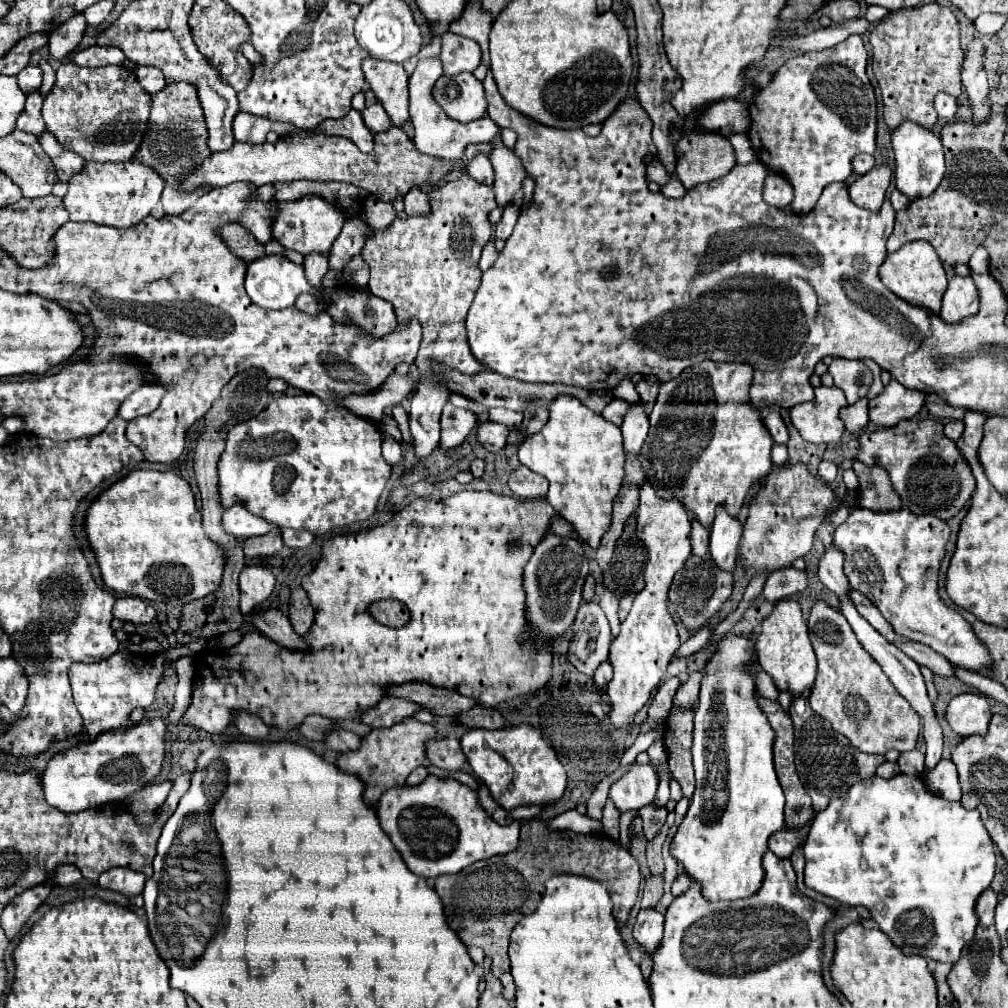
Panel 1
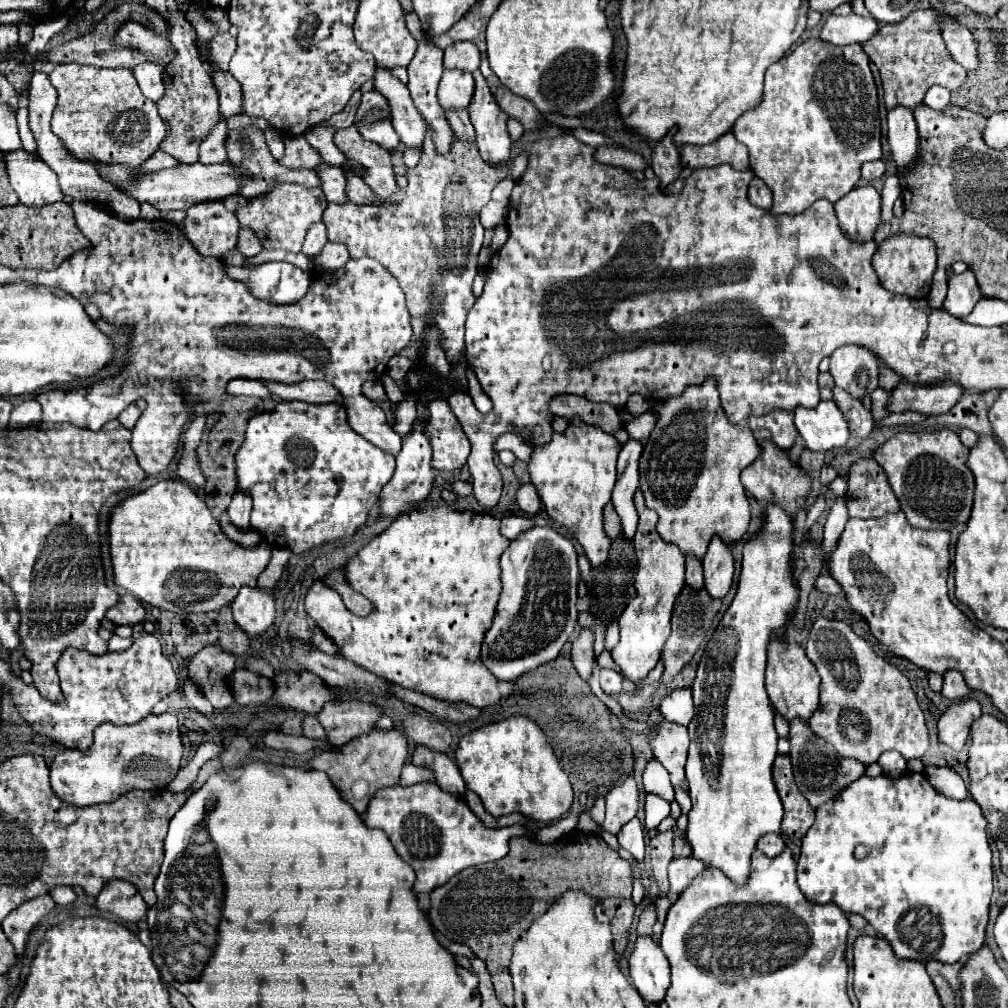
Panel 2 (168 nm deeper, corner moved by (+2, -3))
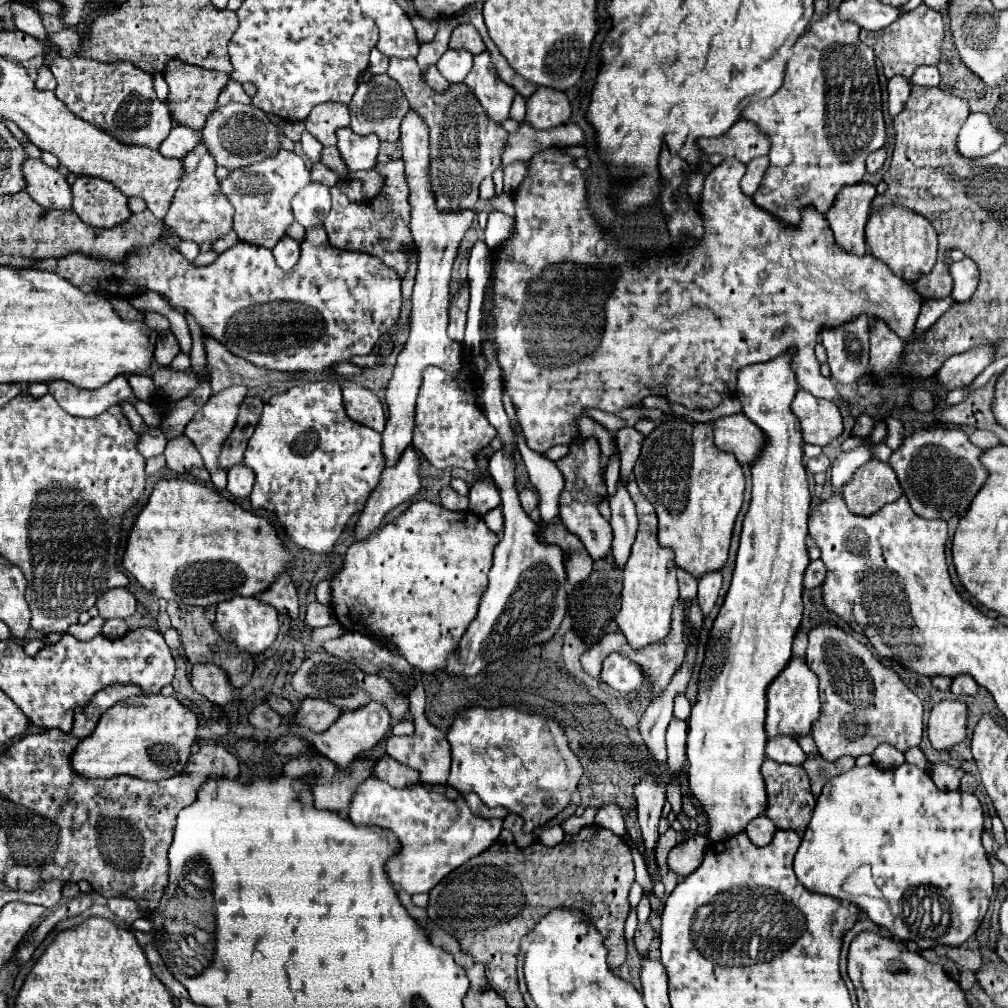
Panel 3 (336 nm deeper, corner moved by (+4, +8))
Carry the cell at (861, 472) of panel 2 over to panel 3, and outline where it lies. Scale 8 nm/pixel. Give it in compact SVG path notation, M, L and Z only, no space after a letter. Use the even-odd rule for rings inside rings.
M872 458L854 472L852 480L844 486L844 502L854 514L870 516L884 504L902 496L898 478L890 464Z

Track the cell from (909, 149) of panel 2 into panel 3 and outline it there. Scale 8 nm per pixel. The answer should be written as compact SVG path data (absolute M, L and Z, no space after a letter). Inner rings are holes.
M894 76L888 80L888 112L892 118L896 118L910 96L910 82L902 80L902 76Z

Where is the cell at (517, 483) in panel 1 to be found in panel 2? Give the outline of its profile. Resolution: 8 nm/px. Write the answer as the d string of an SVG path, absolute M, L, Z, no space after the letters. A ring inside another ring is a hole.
M522 485L518 489L516 499L518 499L518 507L528 517L534 517L534 515L538 515L542 511L542 503L540 503L540 497L538 497L534 485Z

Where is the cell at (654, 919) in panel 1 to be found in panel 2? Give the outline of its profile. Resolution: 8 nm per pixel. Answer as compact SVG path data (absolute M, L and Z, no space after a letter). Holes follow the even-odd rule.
M638 937L630 957L630 979L642 999L660 1005L670 987L670 965L652 937Z

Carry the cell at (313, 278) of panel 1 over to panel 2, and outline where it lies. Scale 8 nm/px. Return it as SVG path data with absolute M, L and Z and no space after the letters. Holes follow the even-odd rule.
M314 223L310 229L308 229L308 235L306 235L306 241L304 241L304 247L302 247L302 253L306 253L308 257L314 257L316 253L322 251L322 247L326 245L326 227L324 223Z

